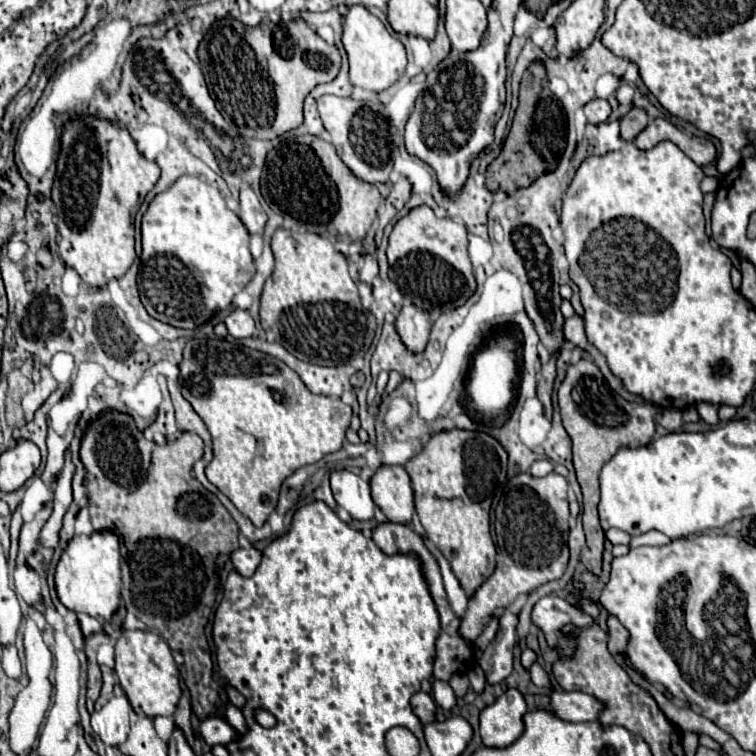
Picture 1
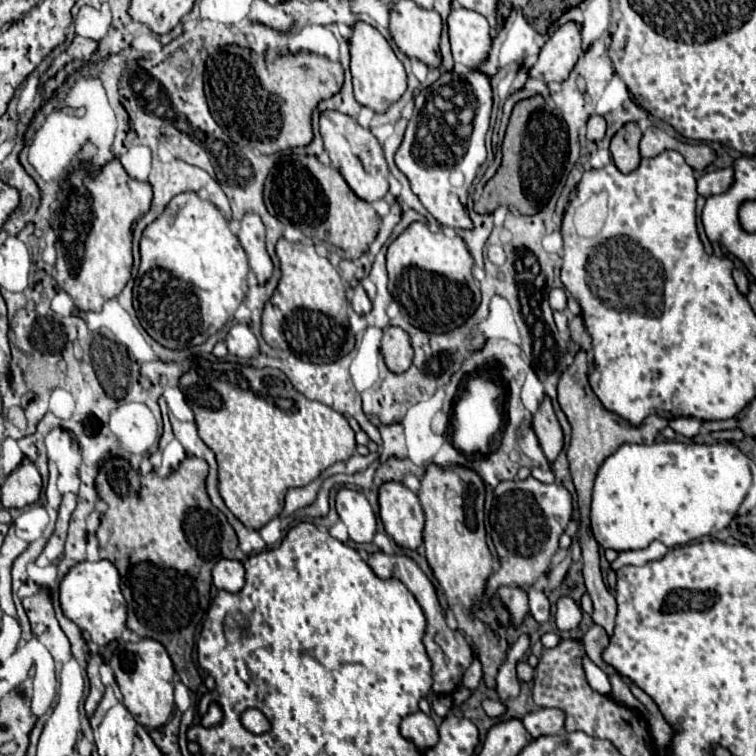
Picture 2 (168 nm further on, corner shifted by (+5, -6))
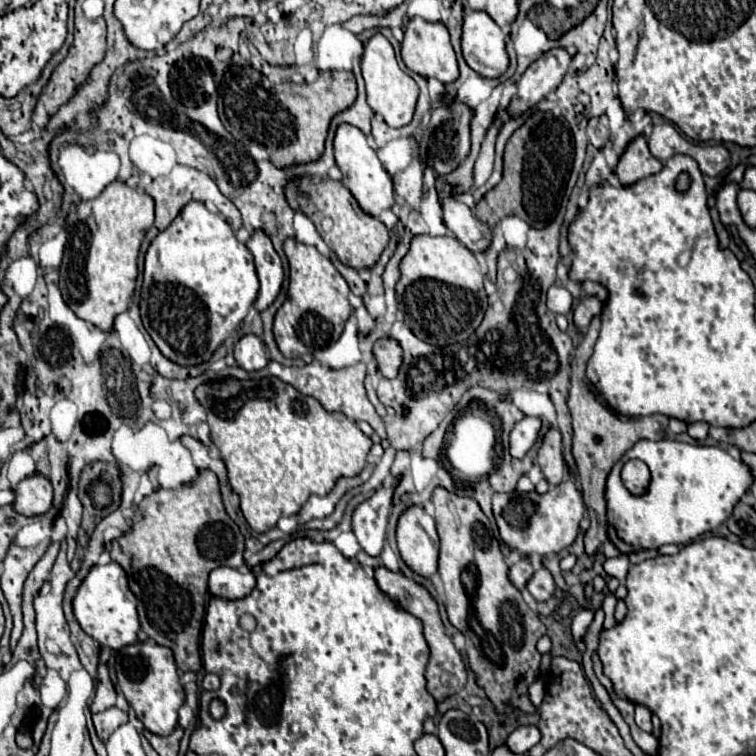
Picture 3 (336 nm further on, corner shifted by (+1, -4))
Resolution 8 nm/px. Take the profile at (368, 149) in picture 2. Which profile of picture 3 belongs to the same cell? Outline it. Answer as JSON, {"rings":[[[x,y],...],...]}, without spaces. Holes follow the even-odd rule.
{"rings":[[[340,123],[334,135],[334,159],[336,165],[342,171],[342,183],[350,189],[350,193],[356,197],[360,207],[368,213],[378,217],[380,211],[390,209],[394,205],[394,187],[392,179],[382,167],[376,149],[368,143],[368,137],[350,123]]]}

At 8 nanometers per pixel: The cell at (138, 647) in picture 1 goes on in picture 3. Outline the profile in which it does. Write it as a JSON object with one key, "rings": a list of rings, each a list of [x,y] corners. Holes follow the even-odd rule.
{"rings":[[[158,643],[126,645],[116,655],[117,688],[134,709],[142,725],[156,735],[170,735],[178,723],[178,709],[184,703],[184,689],[180,685],[178,667],[172,649]]]}

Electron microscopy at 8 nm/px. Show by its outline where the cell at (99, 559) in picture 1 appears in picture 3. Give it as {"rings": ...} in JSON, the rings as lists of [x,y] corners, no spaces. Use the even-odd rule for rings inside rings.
{"rings":[[[110,561],[108,565],[94,565],[88,575],[82,579],[74,601],[74,615],[80,623],[80,627],[100,645],[110,649],[120,649],[124,645],[132,645],[138,641],[138,613],[136,613],[136,597],[132,595],[128,587],[128,579],[124,569]]]}

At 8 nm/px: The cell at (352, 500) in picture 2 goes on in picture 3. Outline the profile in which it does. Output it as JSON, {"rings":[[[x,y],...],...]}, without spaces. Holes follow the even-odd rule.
{"rings":[[[378,489],[370,499],[356,505],[352,513],[352,531],[368,555],[380,555],[384,547],[390,505],[392,489]]]}

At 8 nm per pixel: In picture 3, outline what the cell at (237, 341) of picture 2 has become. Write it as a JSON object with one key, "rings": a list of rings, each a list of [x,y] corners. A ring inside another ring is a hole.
{"rings":[[[252,333],[242,335],[240,341],[234,345],[234,359],[246,371],[260,371],[268,363],[260,337]]]}

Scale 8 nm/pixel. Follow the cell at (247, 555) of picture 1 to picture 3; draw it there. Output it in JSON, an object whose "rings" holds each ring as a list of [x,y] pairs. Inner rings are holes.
{"rings":[[[216,567],[210,573],[208,589],[212,595],[224,597],[224,599],[240,599],[252,593],[254,583],[256,579],[252,573],[240,573],[234,567]]]}

